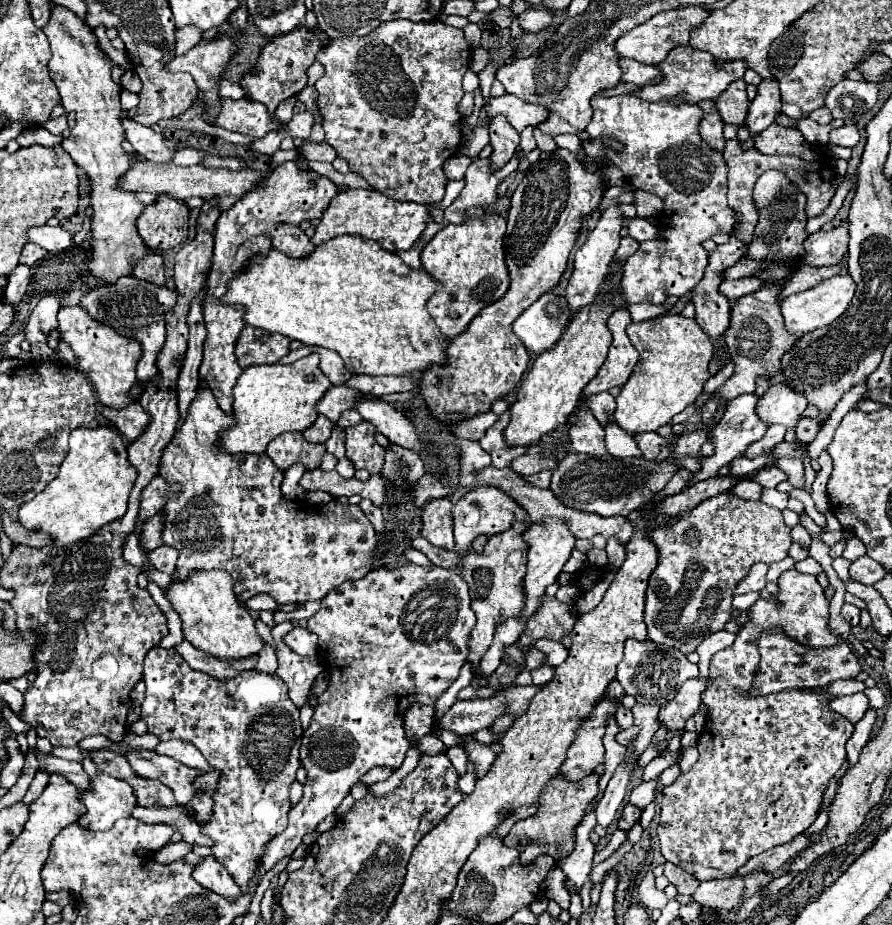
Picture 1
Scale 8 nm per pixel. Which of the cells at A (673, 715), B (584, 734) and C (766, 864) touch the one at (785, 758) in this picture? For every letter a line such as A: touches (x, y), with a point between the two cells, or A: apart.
A: touches (703, 690)
B: apart
C: touches (765, 850)

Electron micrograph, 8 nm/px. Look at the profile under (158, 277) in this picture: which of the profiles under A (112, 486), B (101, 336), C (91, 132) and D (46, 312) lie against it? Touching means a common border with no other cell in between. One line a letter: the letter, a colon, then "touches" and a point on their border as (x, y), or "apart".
A: apart
B: apart
C: touches (138, 263)
D: apart

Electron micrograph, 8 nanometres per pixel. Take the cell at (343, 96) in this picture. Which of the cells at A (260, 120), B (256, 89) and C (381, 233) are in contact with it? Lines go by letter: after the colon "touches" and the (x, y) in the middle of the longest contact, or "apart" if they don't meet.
A: apart
B: touches (319, 50)
C: touches (396, 199)

